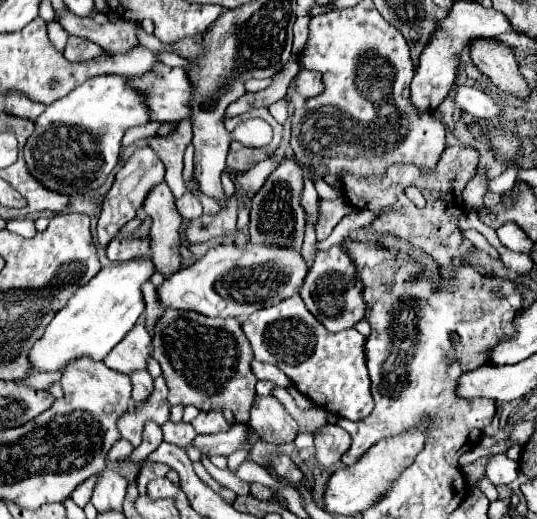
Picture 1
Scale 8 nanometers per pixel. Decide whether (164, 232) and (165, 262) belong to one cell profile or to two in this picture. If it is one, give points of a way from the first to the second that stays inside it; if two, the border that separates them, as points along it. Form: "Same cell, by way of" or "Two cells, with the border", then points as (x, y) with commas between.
Same cell, by way of (162, 247)

